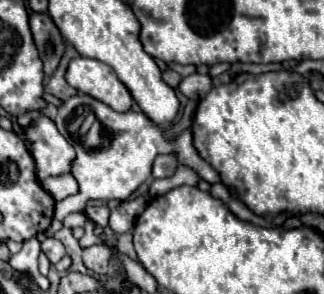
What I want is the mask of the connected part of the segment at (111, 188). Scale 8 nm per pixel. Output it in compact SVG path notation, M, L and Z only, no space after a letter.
M78 94L68 98L56 116L56 126L66 142L76 150L72 162L72 176L80 186L80 194L68 196L56 204L56 220L64 220L70 212L82 212L86 200L126 200L142 182L148 180L152 172L152 162L156 156L173 153L181 165L192 168L202 176L202 180L214 184L220 182L218 172L210 168L192 146L192 132L184 130L174 142L166 142L162 130L146 118L142 112L114 112L100 100L94 100L88 94Z

